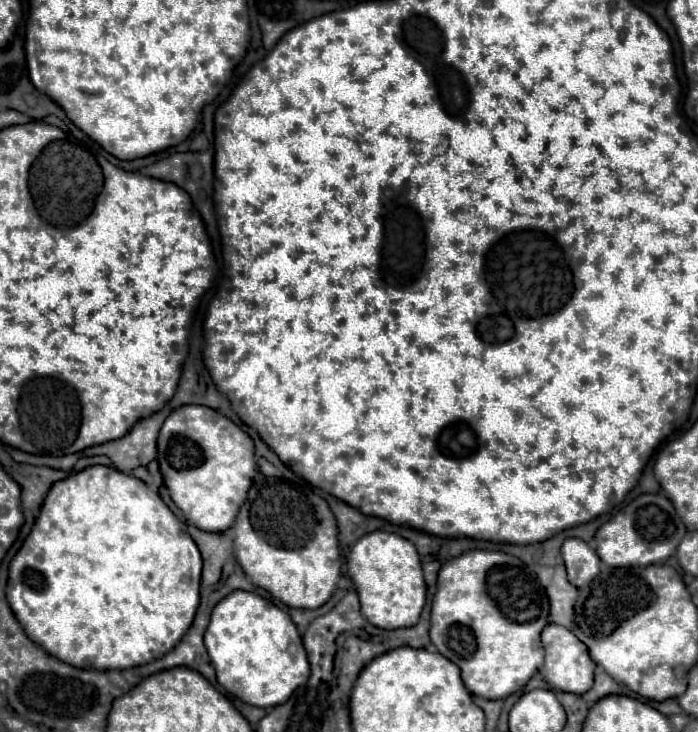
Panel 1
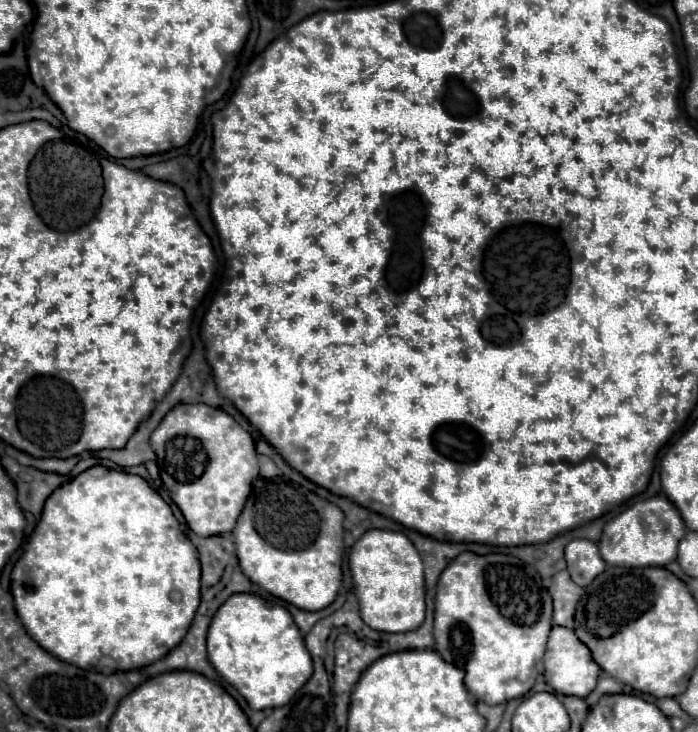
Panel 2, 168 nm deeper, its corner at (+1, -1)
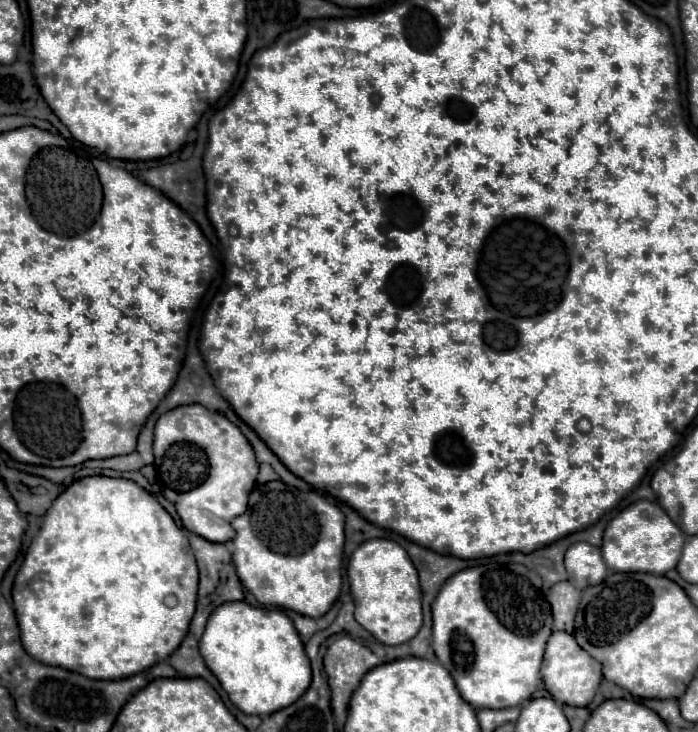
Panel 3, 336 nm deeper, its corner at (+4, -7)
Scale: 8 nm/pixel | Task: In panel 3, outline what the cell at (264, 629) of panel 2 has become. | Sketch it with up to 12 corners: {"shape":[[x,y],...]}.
{"shape":[[225,602],[199,652],[245,714],[311,684],[287,614]]}

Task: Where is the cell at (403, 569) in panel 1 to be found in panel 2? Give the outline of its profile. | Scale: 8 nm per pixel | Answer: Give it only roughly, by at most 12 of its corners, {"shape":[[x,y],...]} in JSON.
{"shape":[[368,530],[348,564],[360,616],[382,632],[424,622],[408,536]]}

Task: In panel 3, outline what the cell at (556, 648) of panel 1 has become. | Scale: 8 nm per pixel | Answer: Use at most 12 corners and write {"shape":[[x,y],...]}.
{"shape":[[553,632],[541,674],[547,692],[587,706],[603,680],[567,632]]}

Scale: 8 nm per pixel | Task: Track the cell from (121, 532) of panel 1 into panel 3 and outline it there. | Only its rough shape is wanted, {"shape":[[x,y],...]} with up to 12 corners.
{"shape":[[87,476],[13,584],[35,660],[119,680],[197,602],[187,536],[139,484]]}

